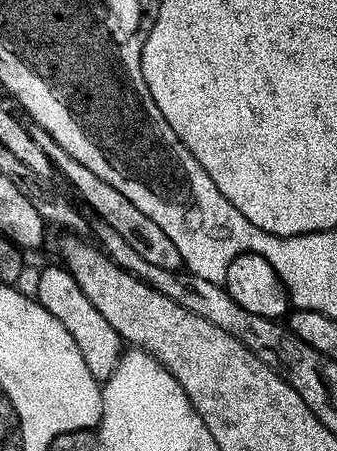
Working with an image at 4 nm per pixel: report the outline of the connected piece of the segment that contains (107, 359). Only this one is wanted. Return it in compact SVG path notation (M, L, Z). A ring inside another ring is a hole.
M61 264L41 267L40 284L36 284L36 292L36 301L48 312L52 312L52 316L56 316L56 320L60 320L60 324L64 324L68 332L72 332L72 340L76 340L76 348L80 348L80 356L84 356L88 372L92 372L99 384L106 383L124 353L122 338L112 328L112 324L108 324L106 314L92 308L92 300L88 300L88 296L80 292L80 284L76 284L76 280Z

